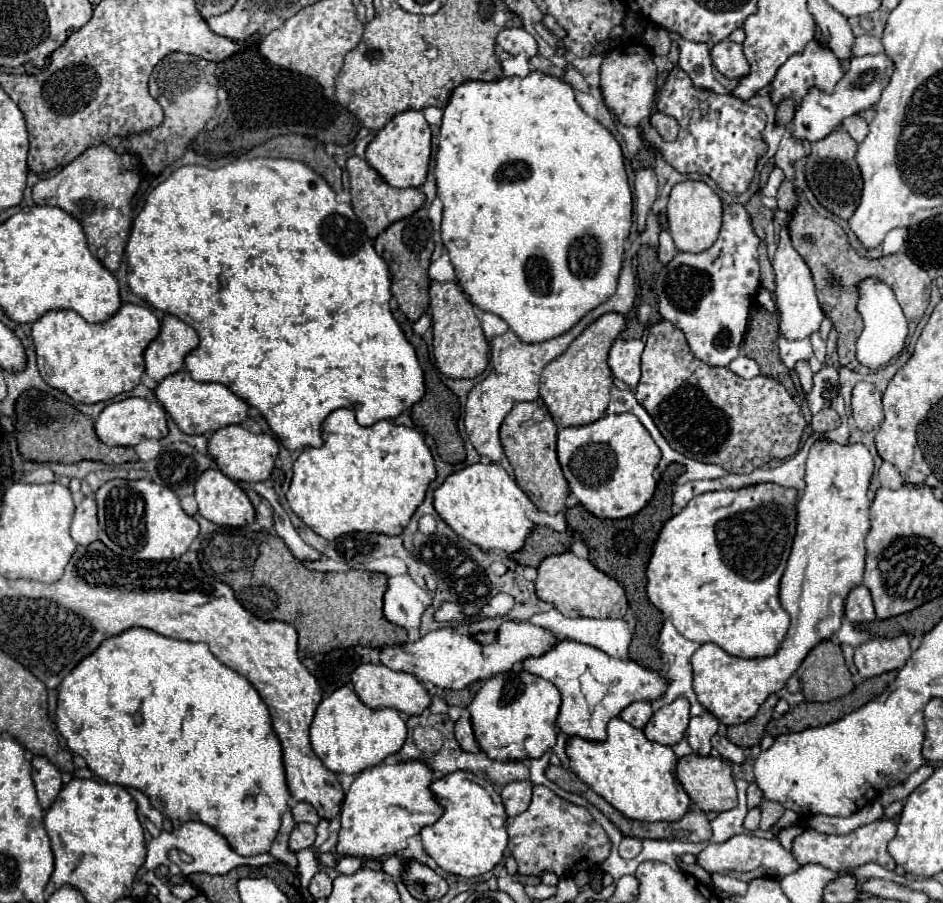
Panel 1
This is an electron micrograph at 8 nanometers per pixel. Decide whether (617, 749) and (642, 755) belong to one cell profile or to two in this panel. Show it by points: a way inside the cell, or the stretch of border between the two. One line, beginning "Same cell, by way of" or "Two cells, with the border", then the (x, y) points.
Same cell, by way of (627, 762)

